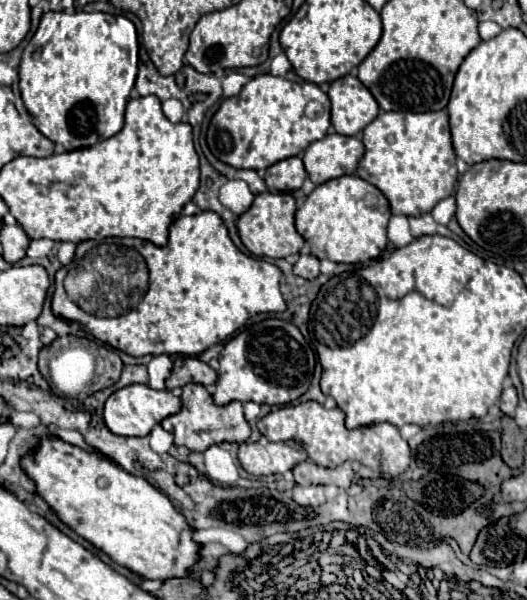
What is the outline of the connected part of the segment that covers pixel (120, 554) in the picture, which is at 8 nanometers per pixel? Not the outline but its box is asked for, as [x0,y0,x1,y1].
[21,438,199,580]

